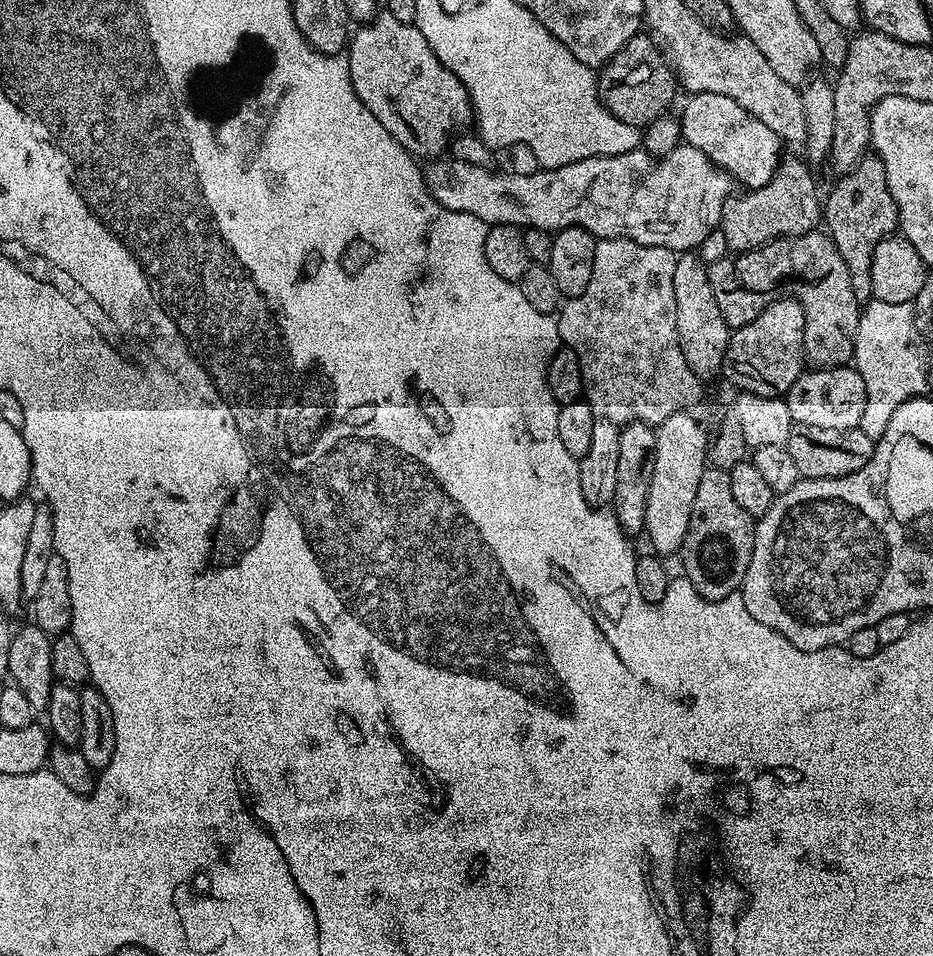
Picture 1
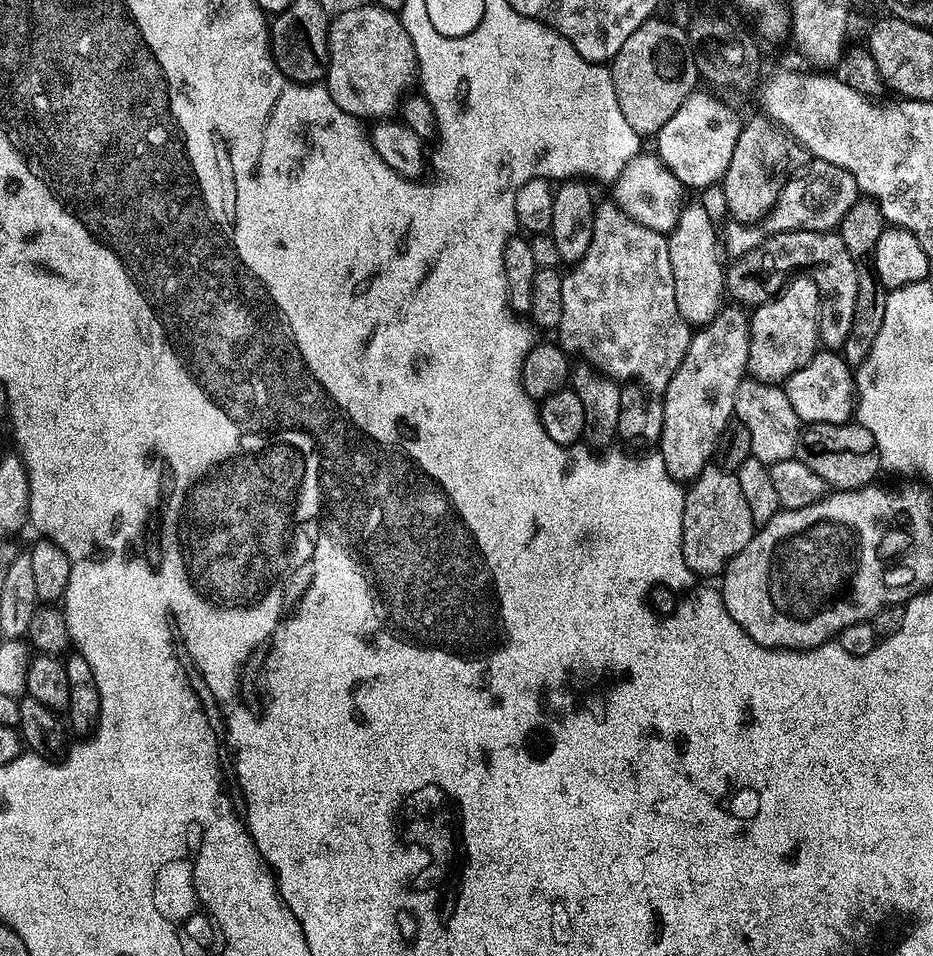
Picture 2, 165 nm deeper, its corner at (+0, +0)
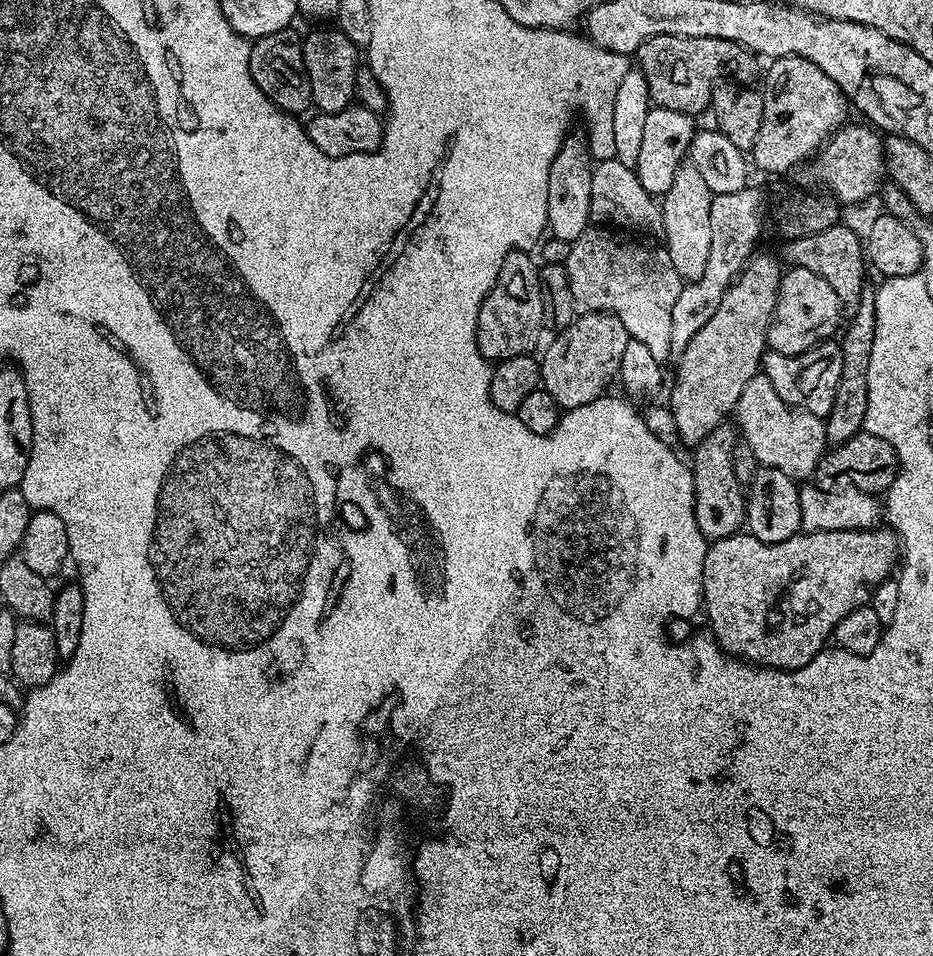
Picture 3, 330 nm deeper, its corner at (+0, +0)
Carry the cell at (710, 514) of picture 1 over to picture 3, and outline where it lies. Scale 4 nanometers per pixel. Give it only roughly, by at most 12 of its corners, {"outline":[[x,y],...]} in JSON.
{"outline":[[725,422],[690,459],[694,518],[709,542],[746,524],[746,492]]}

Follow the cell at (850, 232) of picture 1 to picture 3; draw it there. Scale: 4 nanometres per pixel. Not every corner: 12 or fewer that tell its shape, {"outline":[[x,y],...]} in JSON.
{"outline":[[876,294],[860,305],[839,341],[842,378],[824,420],[828,444],[864,427]]}

